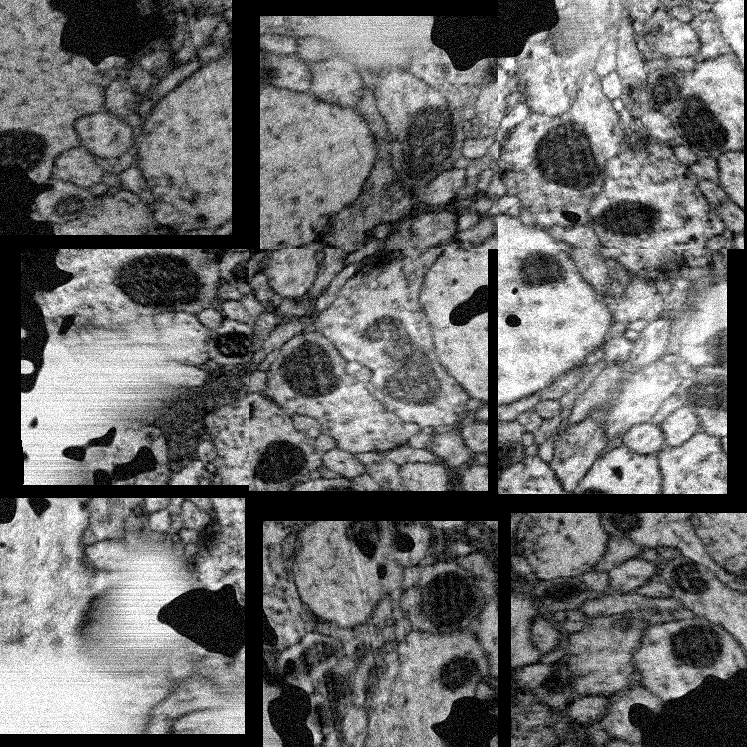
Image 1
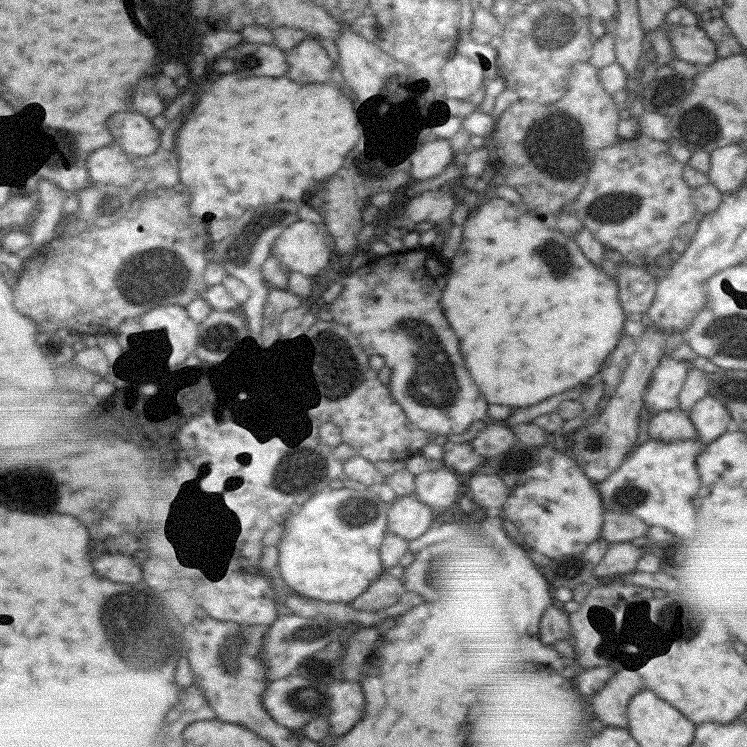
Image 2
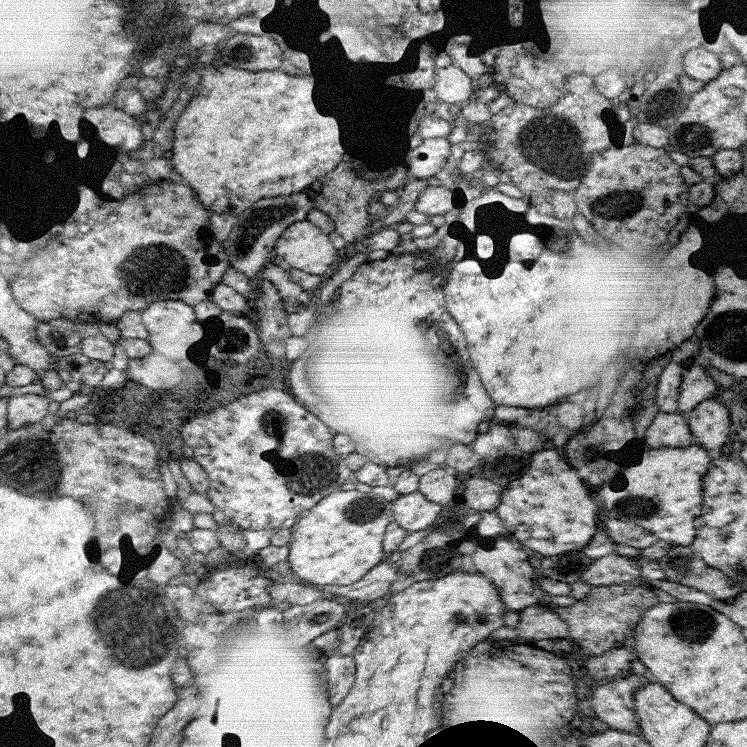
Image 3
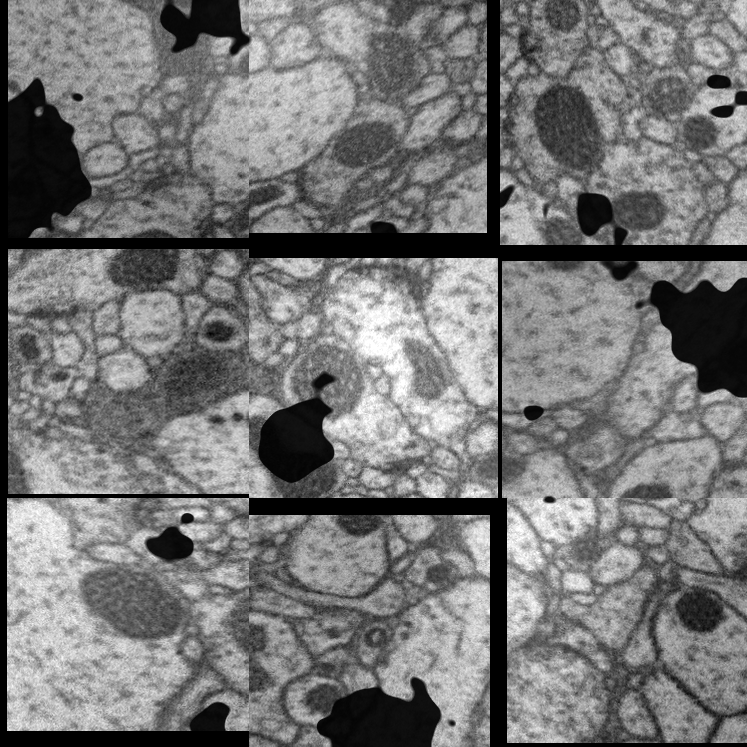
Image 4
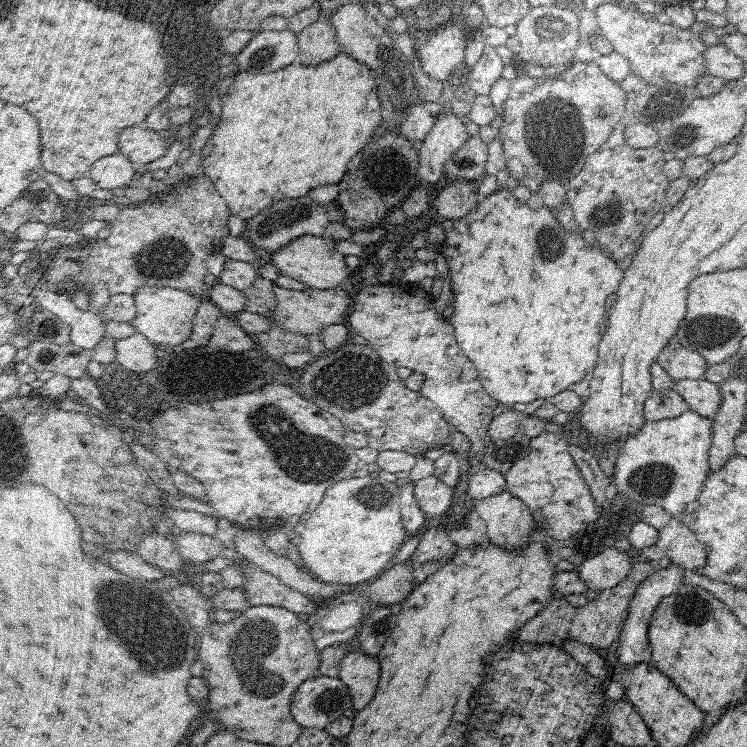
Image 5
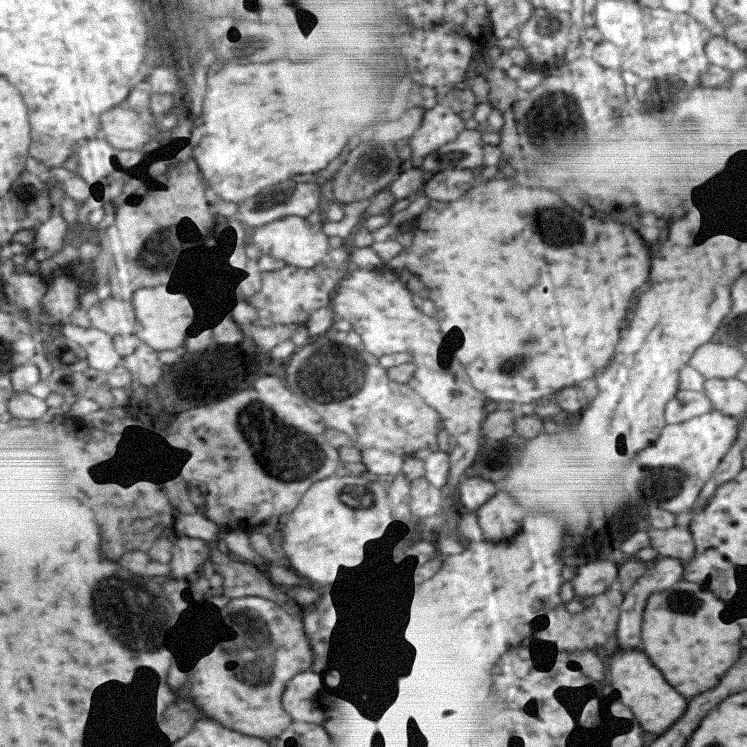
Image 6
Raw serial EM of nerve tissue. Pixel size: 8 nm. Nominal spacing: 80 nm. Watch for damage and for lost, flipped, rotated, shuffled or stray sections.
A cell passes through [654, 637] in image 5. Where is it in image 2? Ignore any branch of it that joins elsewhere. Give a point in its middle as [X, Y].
[683, 649]

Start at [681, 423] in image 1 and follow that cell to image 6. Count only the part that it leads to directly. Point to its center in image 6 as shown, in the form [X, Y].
[731, 397]

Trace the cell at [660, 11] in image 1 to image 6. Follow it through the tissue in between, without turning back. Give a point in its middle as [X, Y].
[722, 53]

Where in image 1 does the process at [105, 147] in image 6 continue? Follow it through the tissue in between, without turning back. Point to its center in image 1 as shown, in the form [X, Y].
[76, 166]

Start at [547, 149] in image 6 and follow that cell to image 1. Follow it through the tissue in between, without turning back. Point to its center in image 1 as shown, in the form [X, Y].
[555, 164]

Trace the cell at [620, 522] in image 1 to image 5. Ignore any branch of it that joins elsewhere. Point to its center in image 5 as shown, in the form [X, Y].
[663, 467]

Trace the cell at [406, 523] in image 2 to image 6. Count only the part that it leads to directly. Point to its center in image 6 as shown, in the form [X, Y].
[426, 502]

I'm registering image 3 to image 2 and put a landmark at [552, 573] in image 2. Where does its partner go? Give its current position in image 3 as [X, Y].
[542, 570]

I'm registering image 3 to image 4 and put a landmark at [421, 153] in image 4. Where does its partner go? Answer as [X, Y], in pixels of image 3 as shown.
[427, 181]

